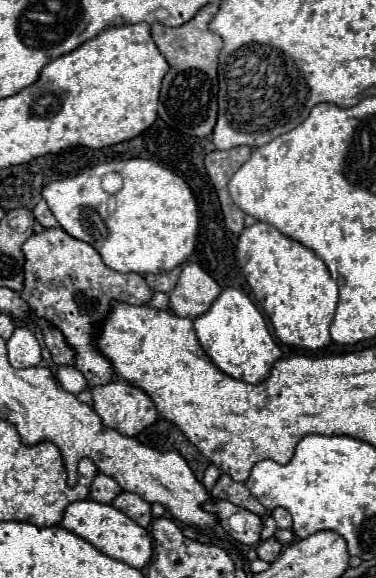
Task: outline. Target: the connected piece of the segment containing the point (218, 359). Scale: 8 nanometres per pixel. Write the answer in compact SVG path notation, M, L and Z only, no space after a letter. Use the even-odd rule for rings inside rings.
M224 288L210 308L194 318L194 330L208 358L224 374L248 384L260 384L264 378L268 378L272 364L282 356L282 350L272 340L262 314L256 310L252 300L236 288Z

